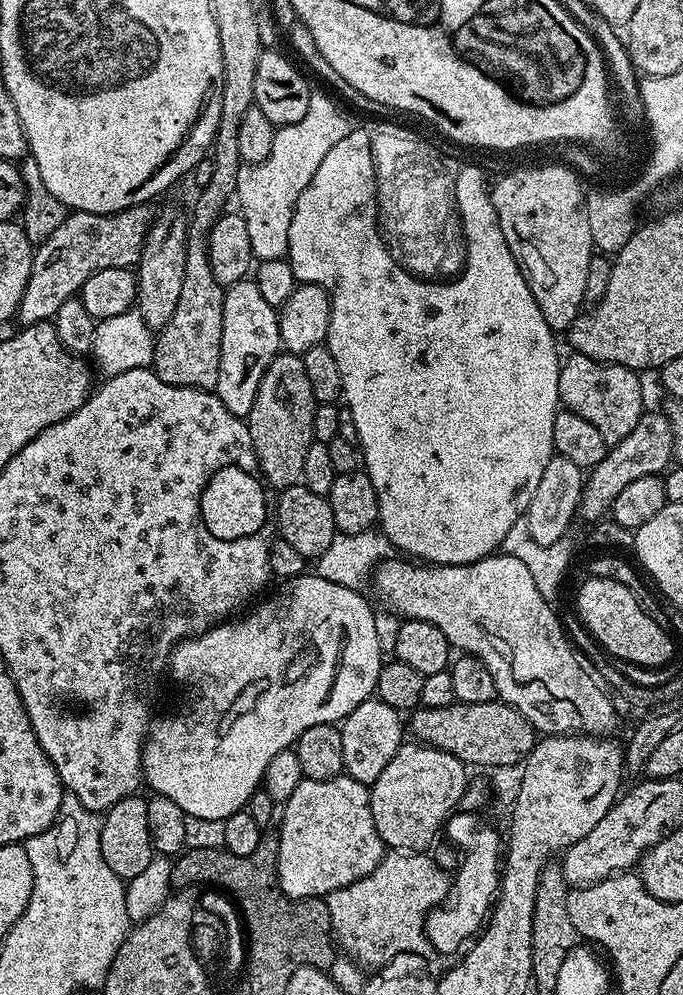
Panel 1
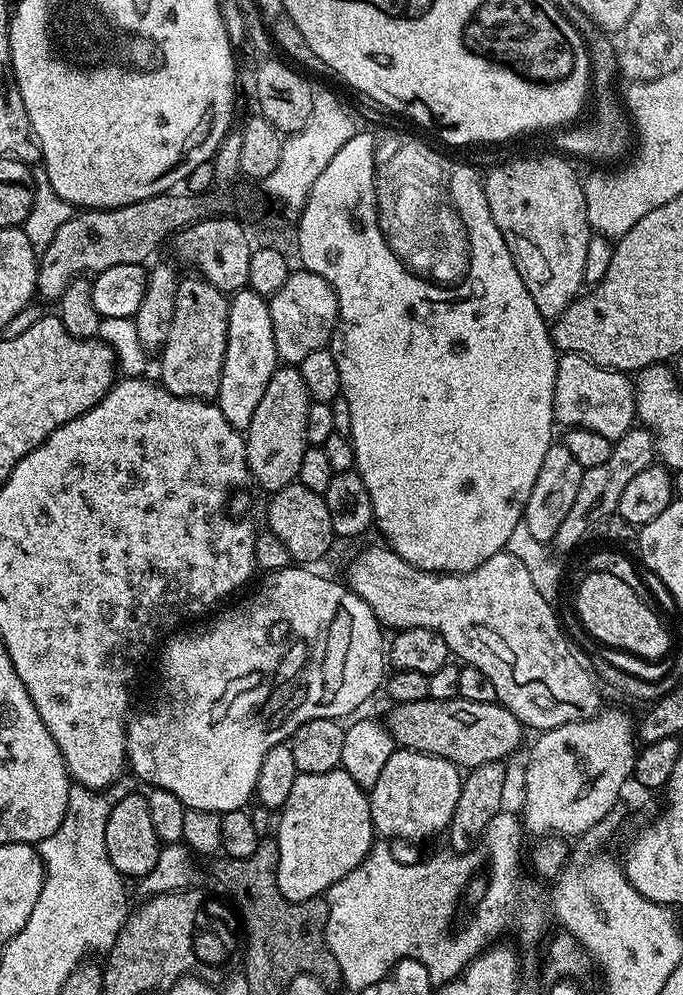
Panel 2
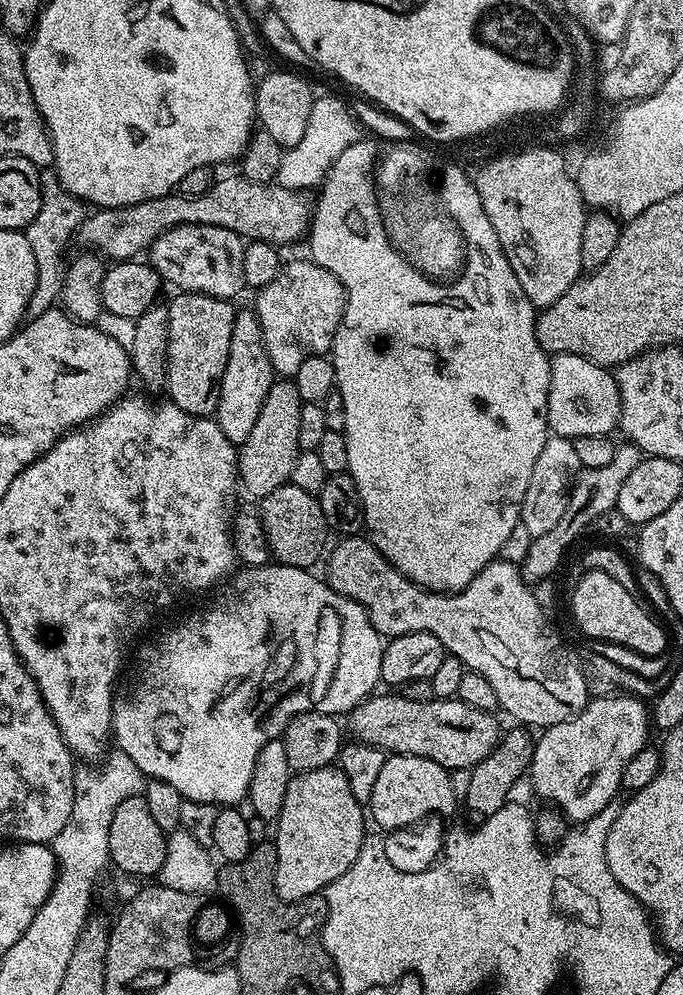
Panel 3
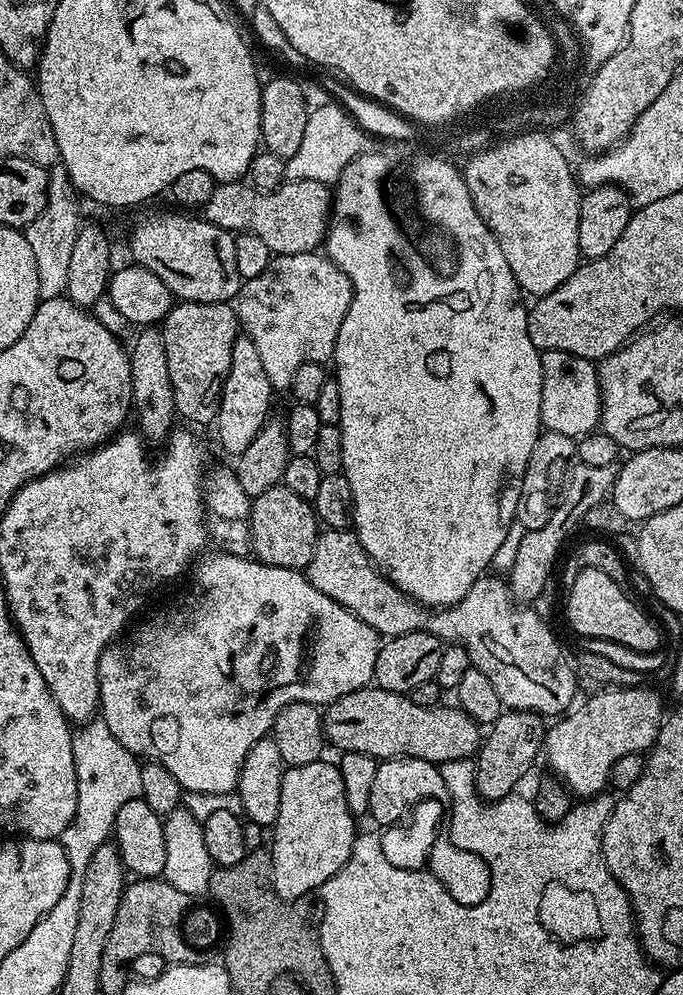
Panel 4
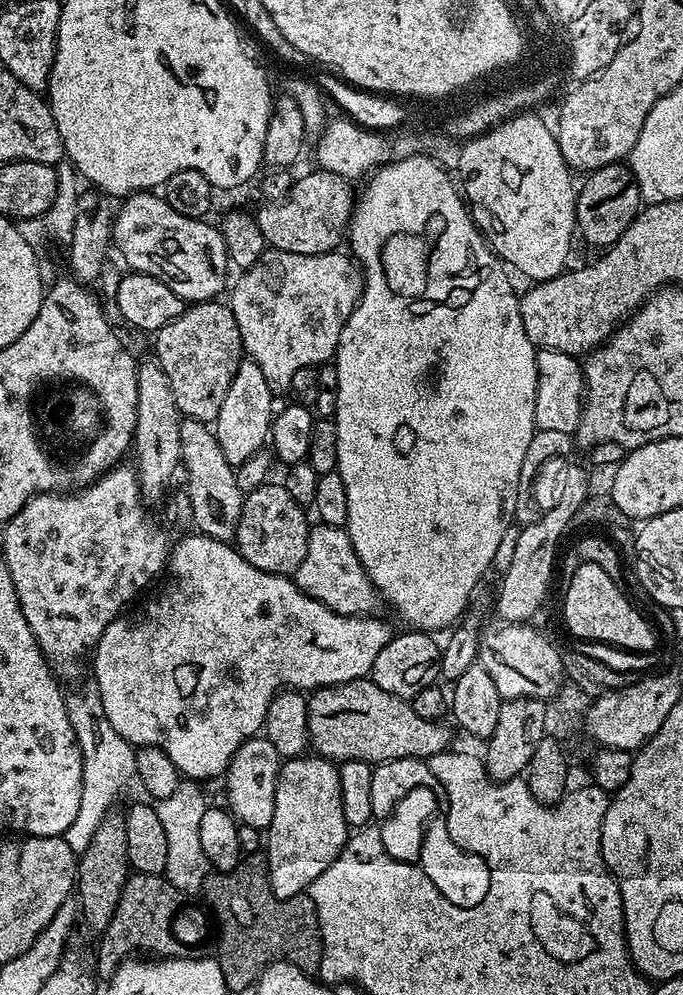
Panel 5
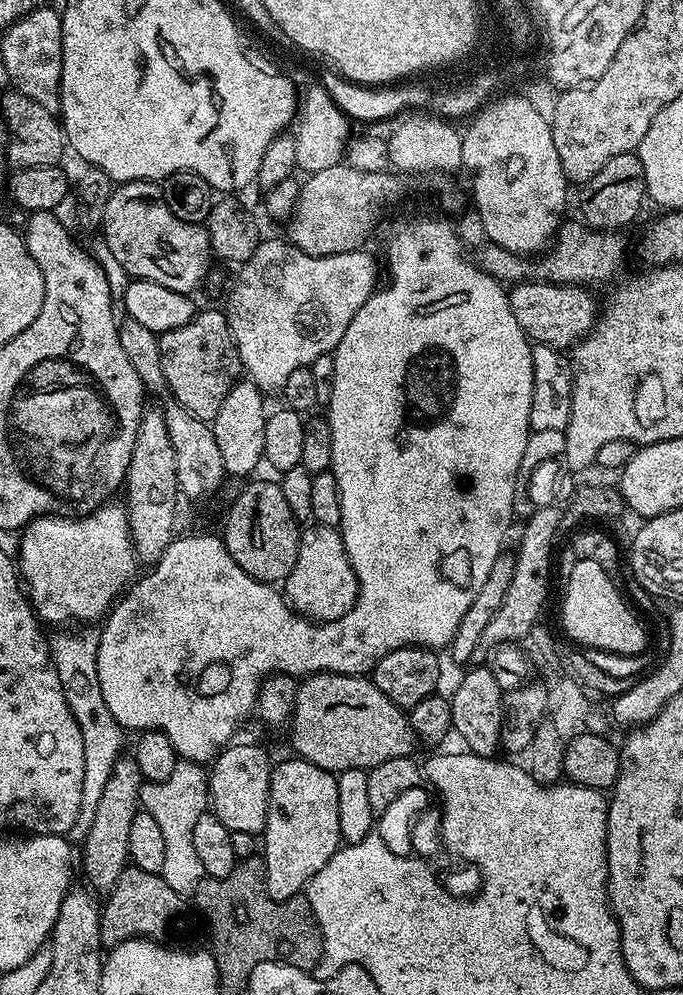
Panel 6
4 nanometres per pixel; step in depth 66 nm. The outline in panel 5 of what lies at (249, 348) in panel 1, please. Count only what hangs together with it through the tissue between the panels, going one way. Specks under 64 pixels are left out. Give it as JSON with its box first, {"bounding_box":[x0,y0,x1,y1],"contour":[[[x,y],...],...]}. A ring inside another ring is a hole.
{"bounding_box":[214,359,274,466],"contour":[[[241,359],[238,374],[234,374],[234,382],[230,382],[230,390],[226,390],[222,410],[218,410],[218,418],[214,422],[218,446],[222,446],[226,462],[239,466],[242,462],[246,462],[246,458],[261,451],[269,443],[274,415],[272,400],[274,393],[270,390],[270,386],[266,386],[262,370],[258,370],[253,360]]]}

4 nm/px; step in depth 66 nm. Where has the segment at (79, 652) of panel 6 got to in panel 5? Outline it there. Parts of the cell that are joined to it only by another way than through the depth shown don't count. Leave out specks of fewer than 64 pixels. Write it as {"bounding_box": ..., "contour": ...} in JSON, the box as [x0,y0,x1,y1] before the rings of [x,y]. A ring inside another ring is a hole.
{"bounding_box":[63,678,136,854],"contour":[[[88,678],[84,688],[77,692],[68,692],[68,713],[70,726],[74,726],[76,741],[82,754],[82,802],[78,806],[78,814],[74,822],[63,834],[70,850],[79,854],[90,846],[94,839],[94,830],[98,830],[102,818],[117,807],[120,795],[128,788],[128,783],[136,780],[136,748],[114,730],[110,718],[106,718],[106,710],[102,710],[102,698],[98,694],[95,679]]]}

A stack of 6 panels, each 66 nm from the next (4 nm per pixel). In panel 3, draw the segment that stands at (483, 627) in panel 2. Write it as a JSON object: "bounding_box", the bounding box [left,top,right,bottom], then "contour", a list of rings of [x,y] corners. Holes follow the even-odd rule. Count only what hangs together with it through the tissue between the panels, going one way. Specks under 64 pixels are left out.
{"bounding_box":[326,534,590,730],"contour":[[[357,534],[339,542],[341,544],[336,549],[333,547],[326,556],[326,582],[338,594],[362,605],[368,611],[374,630],[381,637],[391,638],[407,632],[434,634],[434,638],[442,642],[447,655],[456,656],[467,671],[482,674],[482,678],[486,678],[486,682],[494,686],[494,694],[503,711],[508,711],[516,719],[514,721],[521,725],[533,724],[536,730],[566,722],[571,716],[577,716],[588,704],[590,693],[577,657],[568,653],[563,638],[552,629],[552,624],[544,613],[547,612],[545,605],[537,600],[529,581],[524,579],[517,565],[515,568],[511,564],[511,559],[493,560],[458,592],[434,592],[430,588],[423,588],[421,584],[415,584],[409,576],[404,576],[374,547],[371,539]]]}

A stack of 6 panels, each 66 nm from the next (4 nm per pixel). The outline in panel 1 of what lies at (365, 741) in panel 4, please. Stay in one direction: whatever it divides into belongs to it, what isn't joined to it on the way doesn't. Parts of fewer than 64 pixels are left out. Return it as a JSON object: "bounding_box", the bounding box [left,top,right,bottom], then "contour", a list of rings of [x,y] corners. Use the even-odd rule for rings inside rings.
{"bounding_box":[410,699,538,768],"contour":[[[499,699],[481,704],[461,704],[459,702],[450,706],[438,706],[437,708],[417,707],[411,713],[410,732],[417,741],[429,744],[440,750],[446,750],[448,754],[454,754],[465,766],[477,764],[480,768],[508,768],[511,764],[523,765],[524,759],[534,750],[538,739],[538,733],[529,720],[518,710],[514,710]]]}

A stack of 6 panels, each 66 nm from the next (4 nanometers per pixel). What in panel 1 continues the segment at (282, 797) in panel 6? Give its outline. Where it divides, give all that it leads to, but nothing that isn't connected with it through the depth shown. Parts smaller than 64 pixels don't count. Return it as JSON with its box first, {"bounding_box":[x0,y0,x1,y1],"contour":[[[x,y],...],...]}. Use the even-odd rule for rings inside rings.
{"bounding_box":[276,774,386,900],"contour":[[[346,774],[329,780],[298,782],[294,794],[290,794],[290,798],[283,801],[278,831],[280,845],[278,846],[276,874],[280,877],[280,889],[291,900],[326,898],[334,890],[342,890],[358,882],[358,878],[369,876],[374,866],[378,866],[386,854],[386,845],[378,834],[378,826],[374,826],[374,814],[370,814],[369,785],[358,782]]]}

